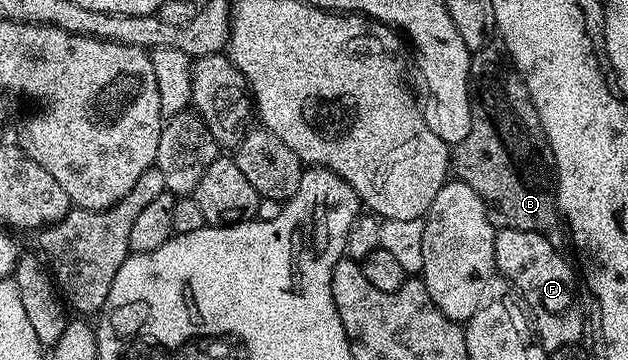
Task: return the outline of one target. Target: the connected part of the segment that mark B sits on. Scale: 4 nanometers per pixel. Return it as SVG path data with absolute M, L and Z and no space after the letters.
M486 46L470 55L467 108L471 114L471 134L467 134L467 138L463 138L463 142L452 149L451 168L455 173L456 179L462 180L467 186L471 186L471 190L475 190L475 194L479 194L479 198L483 198L485 208L489 211L489 220L493 223L494 229L510 228L511 230L531 230L532 232L548 233L550 231L549 228L555 227L557 220L559 221L559 207L557 205L559 181L553 162L553 147L549 145L549 139L545 136L541 119L531 102L531 94L525 85L525 79L522 78L521 73L518 72L508 55L500 47L497 47L498 49L493 47Z

